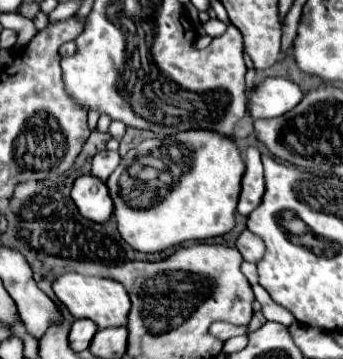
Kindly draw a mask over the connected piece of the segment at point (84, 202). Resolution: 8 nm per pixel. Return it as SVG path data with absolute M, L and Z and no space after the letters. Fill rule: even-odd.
M80 176L72 186L72 200L78 212L96 224L106 222L112 216L112 200L102 180L94 176Z

